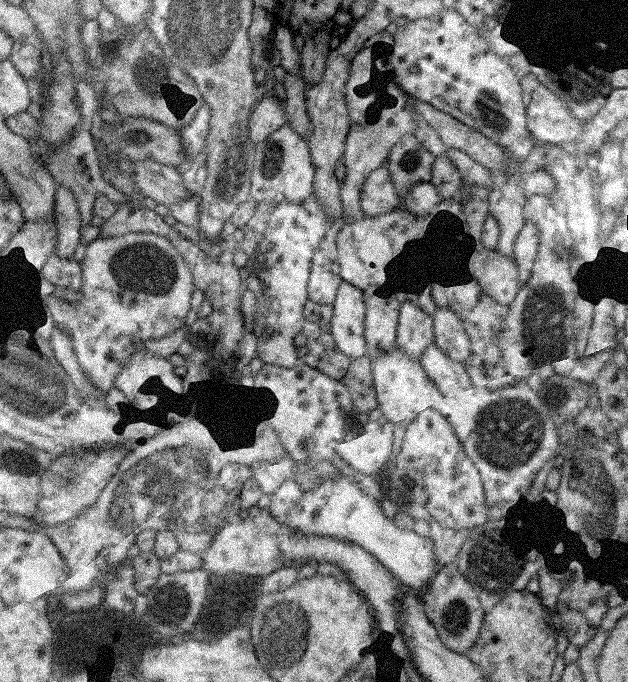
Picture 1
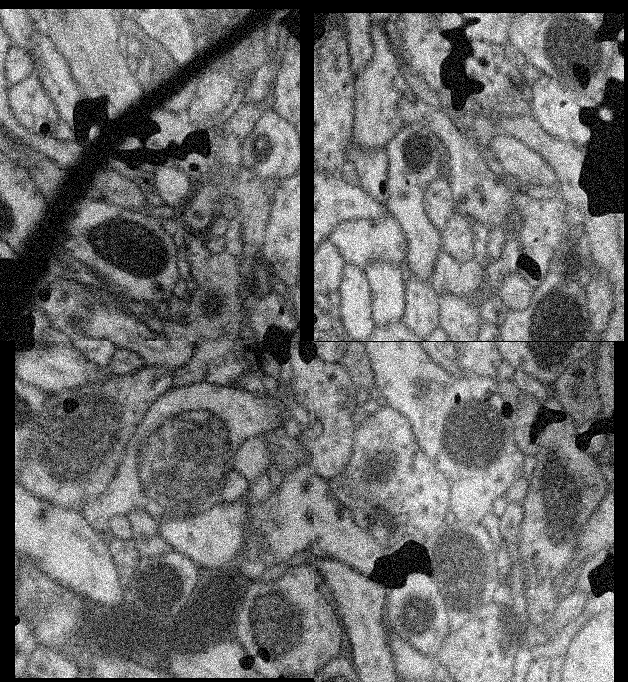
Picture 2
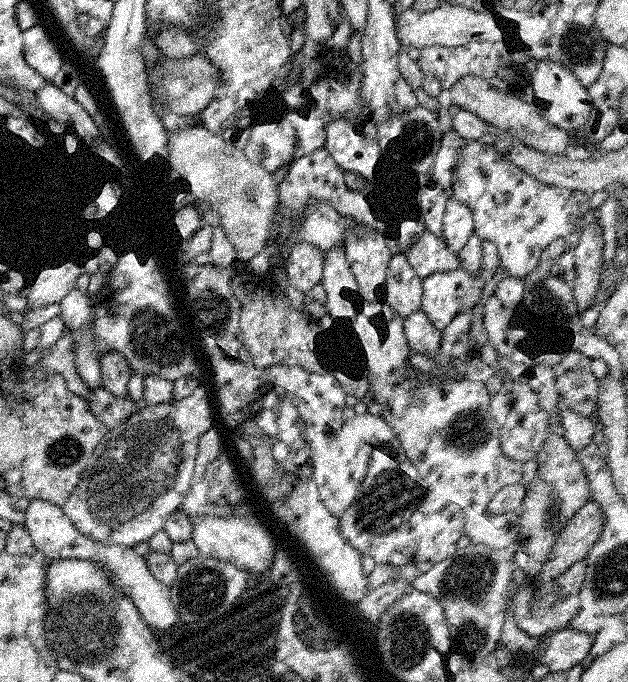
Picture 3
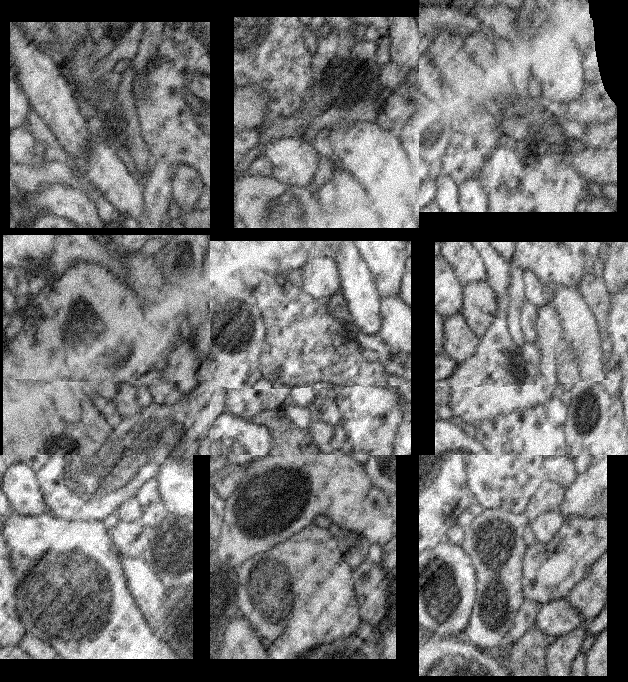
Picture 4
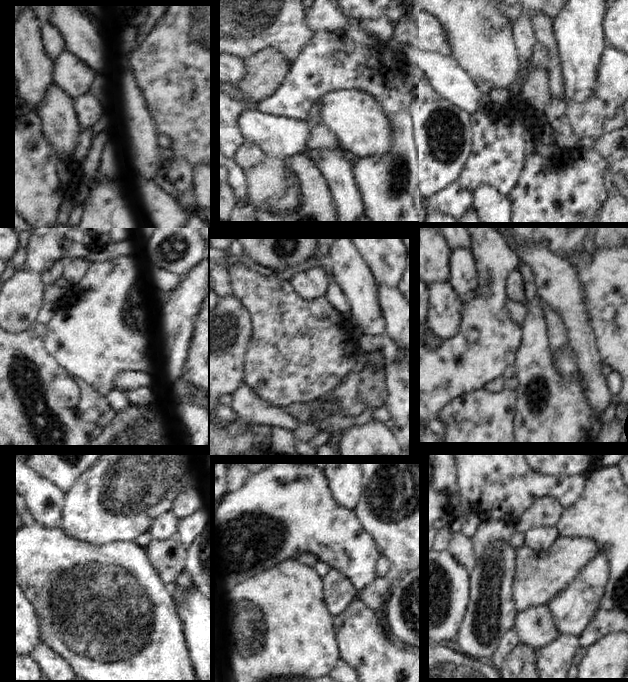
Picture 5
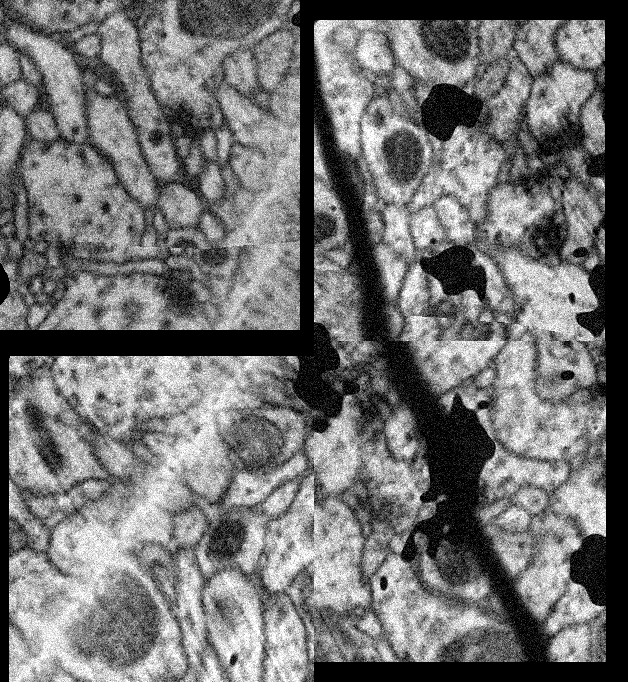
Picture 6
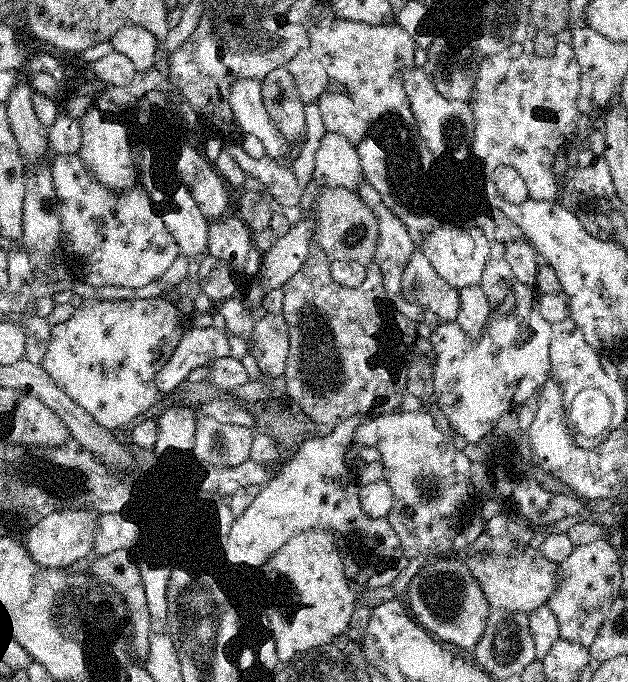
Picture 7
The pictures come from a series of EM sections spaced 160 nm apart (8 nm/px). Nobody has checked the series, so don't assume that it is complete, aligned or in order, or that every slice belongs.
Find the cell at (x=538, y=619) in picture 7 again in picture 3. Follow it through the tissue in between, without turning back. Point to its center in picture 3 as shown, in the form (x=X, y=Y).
(x=568, y=648)

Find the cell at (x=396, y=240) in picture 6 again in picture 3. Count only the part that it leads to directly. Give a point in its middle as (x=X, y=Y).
(x=430, y=255)

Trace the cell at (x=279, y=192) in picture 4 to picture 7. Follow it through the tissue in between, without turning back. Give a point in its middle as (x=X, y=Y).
(x=347, y=229)

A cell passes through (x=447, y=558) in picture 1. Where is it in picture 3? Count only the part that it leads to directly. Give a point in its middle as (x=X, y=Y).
(x=380, y=600)

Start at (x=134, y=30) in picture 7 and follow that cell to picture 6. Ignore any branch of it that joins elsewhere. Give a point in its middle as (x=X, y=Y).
(x=121, y=47)

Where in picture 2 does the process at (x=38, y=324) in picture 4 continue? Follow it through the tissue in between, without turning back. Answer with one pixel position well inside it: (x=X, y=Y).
(x=108, y=336)

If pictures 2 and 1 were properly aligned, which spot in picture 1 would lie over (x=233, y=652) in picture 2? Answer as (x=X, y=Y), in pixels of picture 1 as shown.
(x=244, y=654)

